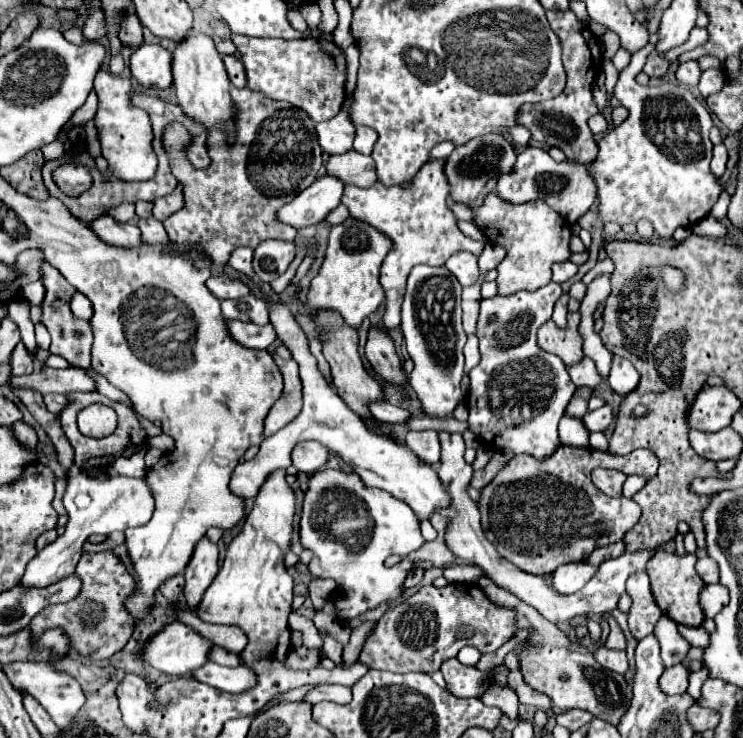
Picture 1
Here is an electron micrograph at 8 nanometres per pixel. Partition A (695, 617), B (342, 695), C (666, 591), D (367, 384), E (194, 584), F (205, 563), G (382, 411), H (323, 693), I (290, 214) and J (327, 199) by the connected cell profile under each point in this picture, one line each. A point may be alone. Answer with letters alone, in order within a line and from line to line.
A C
B H
D
E F
G
I J

